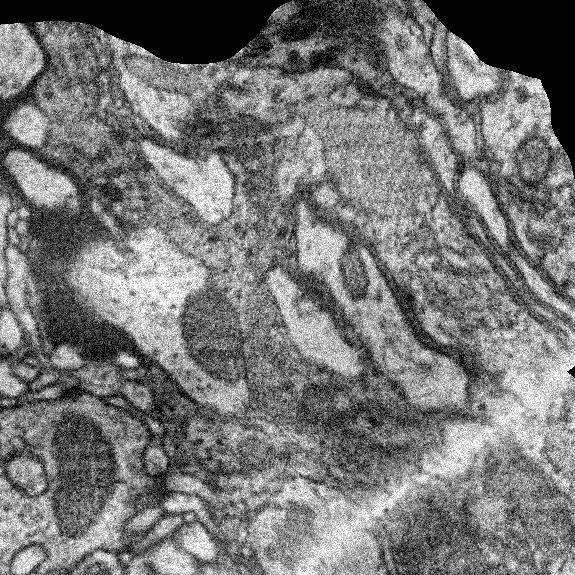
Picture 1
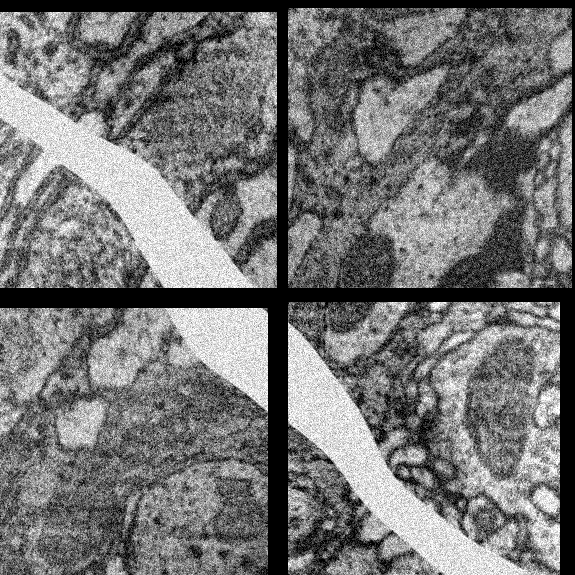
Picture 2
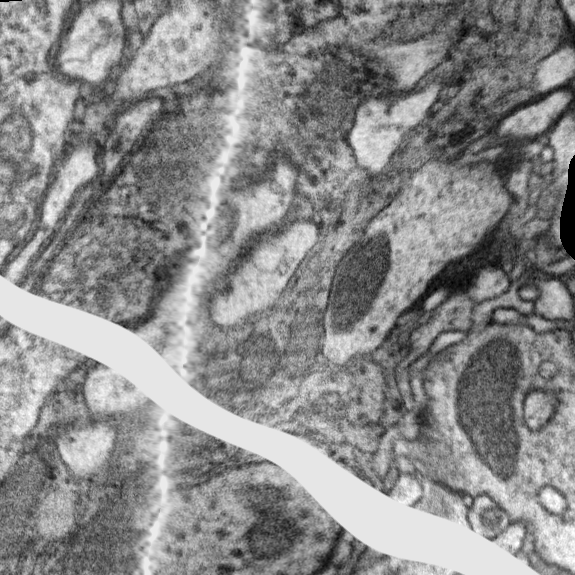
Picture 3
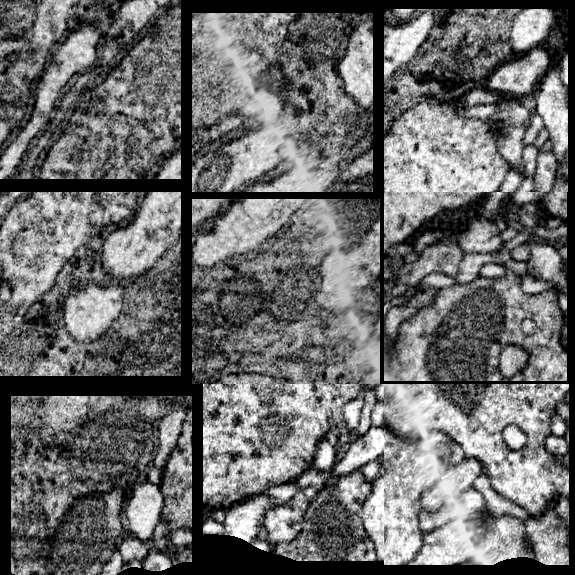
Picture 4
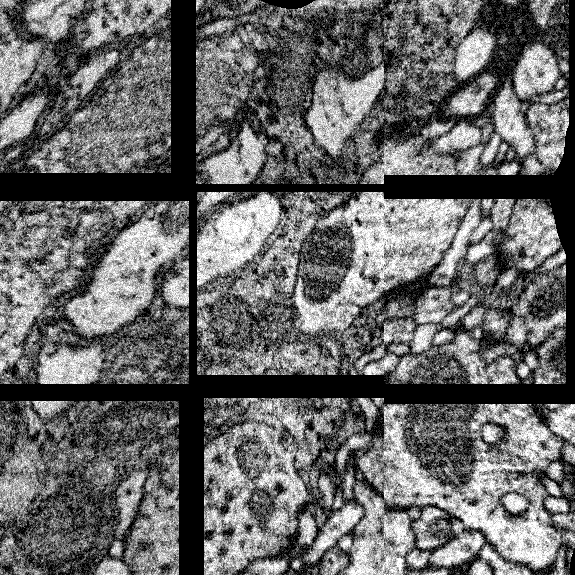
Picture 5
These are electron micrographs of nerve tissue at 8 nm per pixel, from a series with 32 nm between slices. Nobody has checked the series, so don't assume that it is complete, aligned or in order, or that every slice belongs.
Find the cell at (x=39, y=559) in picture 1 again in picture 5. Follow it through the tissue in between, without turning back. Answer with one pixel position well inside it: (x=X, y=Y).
(x=516, y=503)

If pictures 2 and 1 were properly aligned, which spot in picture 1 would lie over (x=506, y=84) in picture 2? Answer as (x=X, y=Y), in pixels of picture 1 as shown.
(x=86, y=157)

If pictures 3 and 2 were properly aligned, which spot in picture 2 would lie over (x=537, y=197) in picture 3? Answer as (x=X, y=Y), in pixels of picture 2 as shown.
(x=545, y=202)

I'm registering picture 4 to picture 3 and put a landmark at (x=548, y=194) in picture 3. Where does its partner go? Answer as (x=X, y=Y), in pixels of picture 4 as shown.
(x=544, y=167)

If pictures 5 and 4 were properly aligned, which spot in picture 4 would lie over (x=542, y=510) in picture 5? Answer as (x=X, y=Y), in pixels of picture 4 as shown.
(x=540, y=447)

